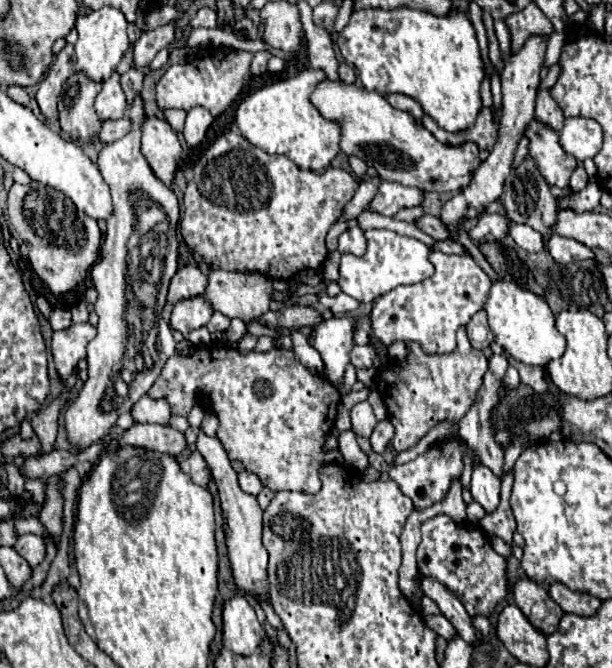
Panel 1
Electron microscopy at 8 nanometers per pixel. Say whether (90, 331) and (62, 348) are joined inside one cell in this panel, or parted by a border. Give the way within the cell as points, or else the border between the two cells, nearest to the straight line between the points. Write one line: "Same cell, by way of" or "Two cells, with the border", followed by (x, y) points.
Same cell, by way of (78, 338)

